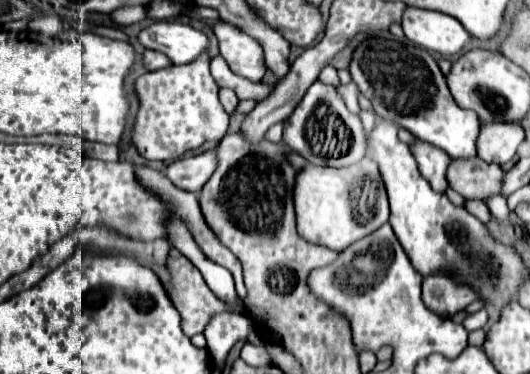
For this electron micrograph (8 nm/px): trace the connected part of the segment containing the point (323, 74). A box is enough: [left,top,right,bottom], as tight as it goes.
[318,66,340,86]

